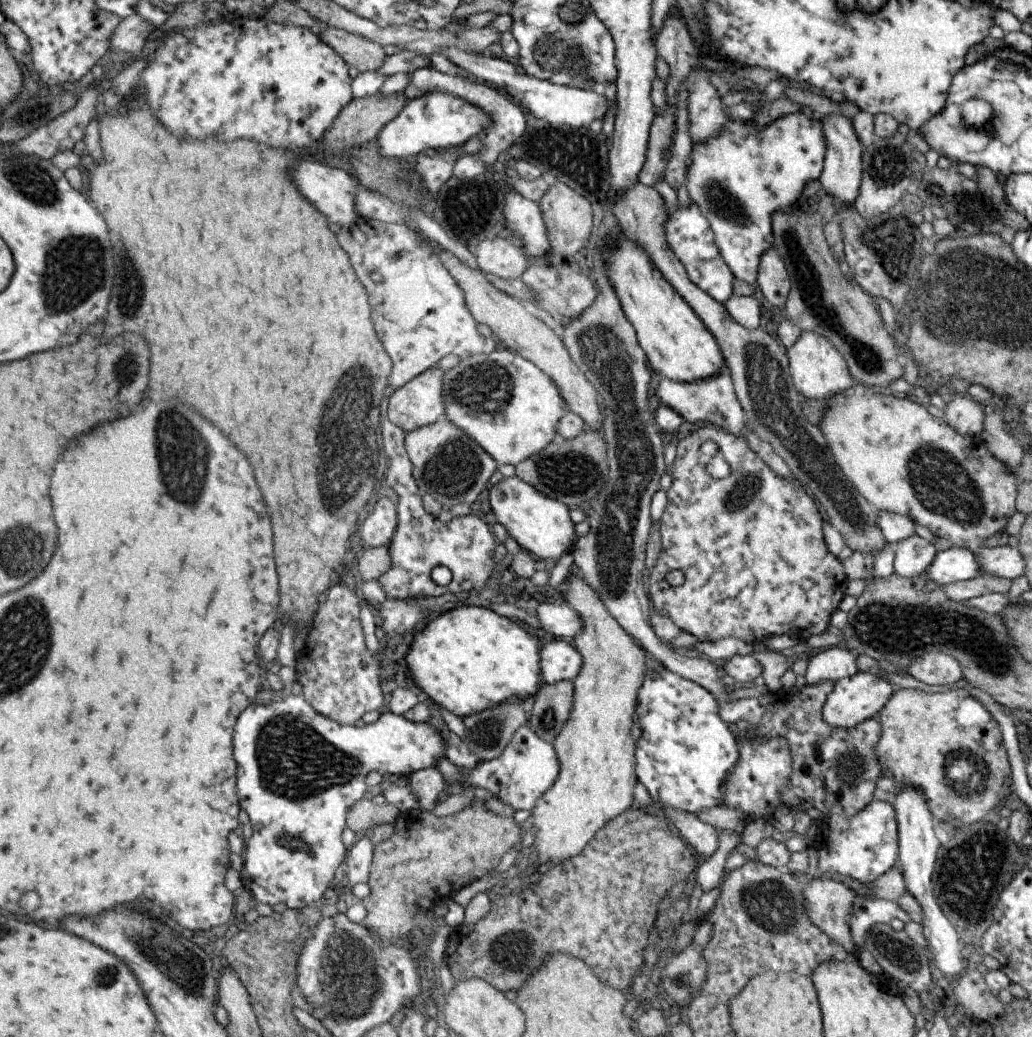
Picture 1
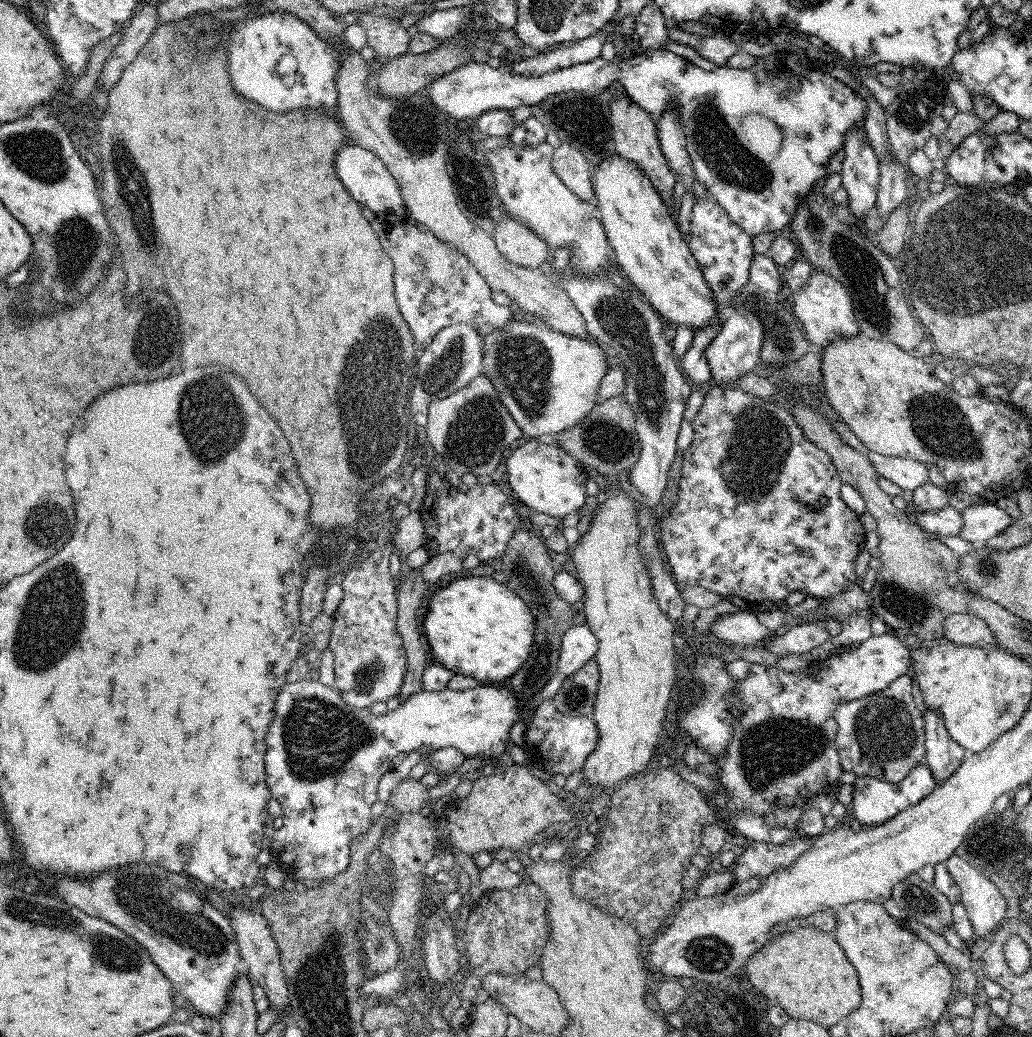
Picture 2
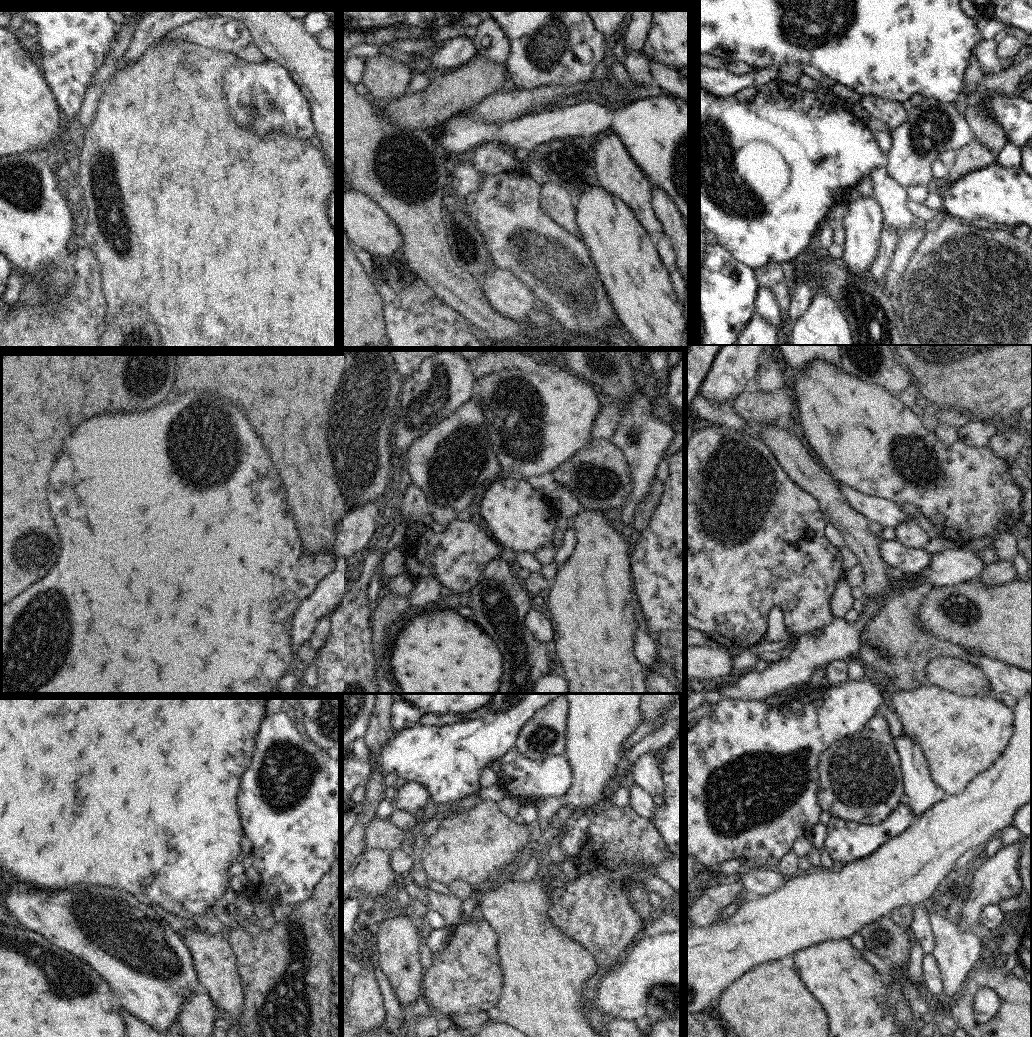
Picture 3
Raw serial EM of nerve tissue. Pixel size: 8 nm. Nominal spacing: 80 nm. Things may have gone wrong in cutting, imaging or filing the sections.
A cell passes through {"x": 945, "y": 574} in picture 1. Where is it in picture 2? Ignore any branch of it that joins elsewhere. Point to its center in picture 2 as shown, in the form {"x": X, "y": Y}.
{"x": 946, "y": 522}

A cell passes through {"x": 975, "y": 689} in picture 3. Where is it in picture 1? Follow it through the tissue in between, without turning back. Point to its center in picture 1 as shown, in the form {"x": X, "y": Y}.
{"x": 933, "y": 668}

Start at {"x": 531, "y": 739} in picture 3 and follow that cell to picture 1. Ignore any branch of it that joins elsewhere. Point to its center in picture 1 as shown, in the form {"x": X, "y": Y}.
{"x": 551, "y": 705}

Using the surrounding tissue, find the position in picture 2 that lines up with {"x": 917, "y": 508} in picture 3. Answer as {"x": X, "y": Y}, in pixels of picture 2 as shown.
{"x": 936, "y": 466}

